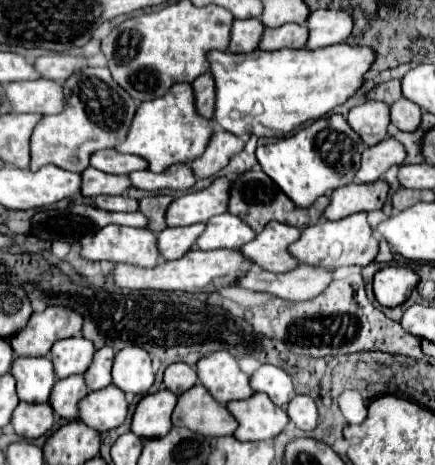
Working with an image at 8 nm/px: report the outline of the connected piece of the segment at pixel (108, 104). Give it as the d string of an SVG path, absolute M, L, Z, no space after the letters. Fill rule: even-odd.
M87 66L71 74L63 88L67 90L63 112L43 116L31 134L31 170L55 164L79 174L89 166L89 154L123 142L129 122L133 120L135 102L129 98L129 94L125 94L125 90L121 90L121 86L117 86L107 68Z

